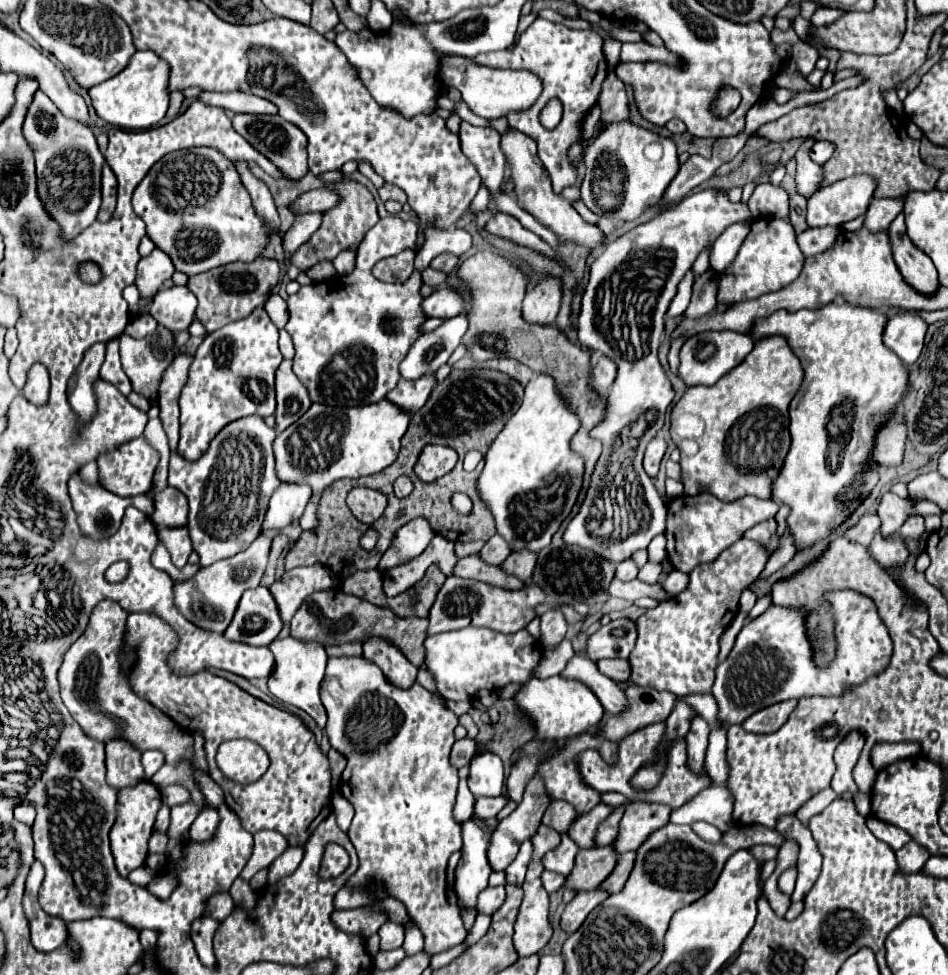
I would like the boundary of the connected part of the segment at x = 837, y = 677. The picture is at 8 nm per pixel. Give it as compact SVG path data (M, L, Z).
M851 589L827 591L827 593L823 593L823 599L833 607L833 621L835 621L833 633L835 633L835 641L837 641L835 659L825 663L825 667L817 667L817 663L815 663L813 645L811 645L811 639L807 637L807 627L805 627L811 611L805 607L771 605L763 615L749 621L741 629L729 657L723 663L719 663L719 667L715 669L715 687L711 689L713 697L719 703L719 719L725 725L741 725L743 719L747 719L755 711L769 707L773 703L779 703L779 701L787 701L787 699L801 699L807 695L839 697L845 691L849 691L851 687L863 685L869 677L875 677L889 667L891 655L893 655L893 641L887 633L885 623L881 621L879 613L877 613L875 603L867 595L863 597L863 595L859 595L859 591L851 591Z

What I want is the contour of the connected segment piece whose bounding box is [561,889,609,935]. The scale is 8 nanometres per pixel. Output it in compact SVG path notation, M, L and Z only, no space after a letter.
M581 891L577 893L567 905L565 905L565 911L561 915L561 929L565 933L573 933L579 929L579 925L587 919L587 915L601 903L605 901L609 895L605 891Z

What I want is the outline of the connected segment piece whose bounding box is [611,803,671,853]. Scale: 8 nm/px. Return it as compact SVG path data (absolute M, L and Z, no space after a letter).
M629 803L619 825L619 835L611 847L619 853L635 851L653 831L669 823L671 809L655 803Z

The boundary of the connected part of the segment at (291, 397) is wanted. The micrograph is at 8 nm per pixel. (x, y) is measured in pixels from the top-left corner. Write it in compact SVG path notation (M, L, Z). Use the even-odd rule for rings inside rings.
M283 359L283 363L279 365L275 385L277 385L277 409L275 409L277 427L275 429L277 433L281 433L311 407L311 399L303 383L293 373L289 359Z

